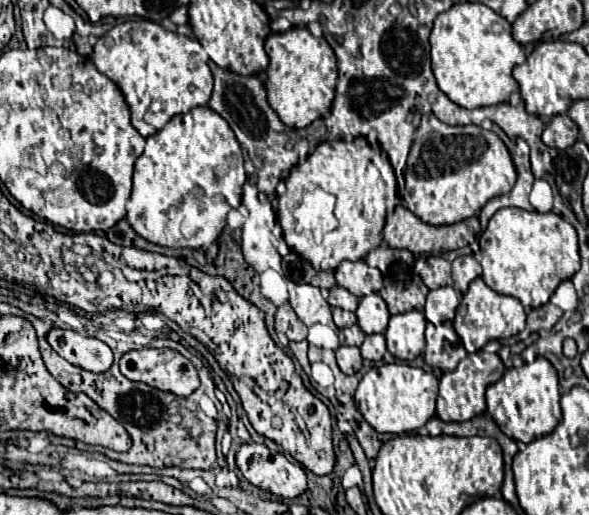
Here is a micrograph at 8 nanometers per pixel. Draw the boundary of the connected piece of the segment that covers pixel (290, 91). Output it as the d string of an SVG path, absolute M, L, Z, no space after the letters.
M291 27L285 33L271 33L265 39L265 51L269 55L265 81L267 101L287 127L303 129L331 109L337 83L337 59L323 37L313 37L305 27Z

